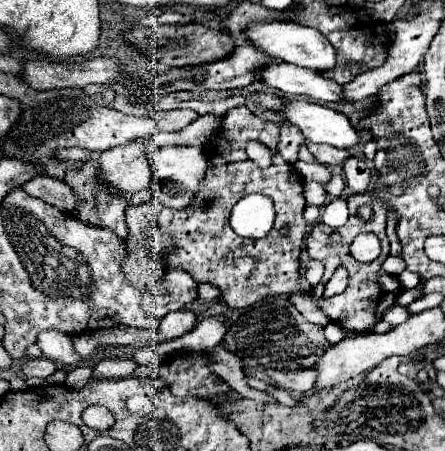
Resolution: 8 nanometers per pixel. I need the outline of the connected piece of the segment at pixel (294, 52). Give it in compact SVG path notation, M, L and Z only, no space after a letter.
M260 21L260 23L252 23L248 27L248 41L252 45L256 45L258 49L262 49L264 53L268 53L274 59L298 65L298 67L306 67L312 71L332 71L336 67L336 51L332 47L332 43L316 29L298 25L294 21L284 23L284 21Z

